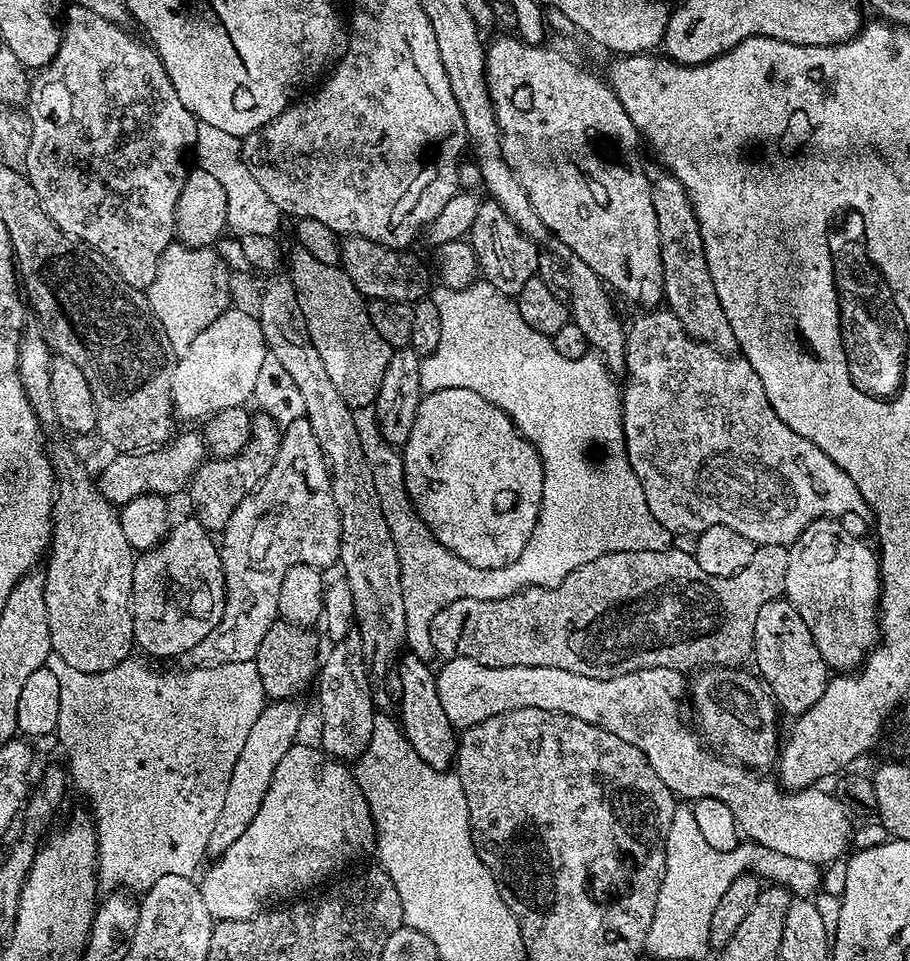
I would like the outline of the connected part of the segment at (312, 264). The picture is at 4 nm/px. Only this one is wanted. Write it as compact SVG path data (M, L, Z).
M297 247L295 251L292 256L292 268L290 267L292 284L296 287L296 297L302 306L310 338L318 350L318 358L322 358L322 366L326 366L326 374L330 374L330 382L334 382L338 394L342 394L349 408L373 405L393 348L388 345L386 338L382 338L382 334L378 334L378 330L374 330L365 297L361 296L354 282L350 282L343 268L318 262L318 258L314 258L314 254L310 254L304 248Z

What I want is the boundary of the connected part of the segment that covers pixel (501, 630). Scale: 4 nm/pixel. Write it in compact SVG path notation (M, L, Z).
M783 544L759 545L750 558L747 566L742 566L738 574L718 578L714 574L706 574L702 566L698 566L693 554L682 554L677 548L666 550L642 550L641 552L611 552L594 562L586 562L586 566L578 566L562 582L553 588L524 588L521 592L510 594L506 598L483 600L482 598L458 598L458 602L450 602L438 614L434 614L434 622L430 626L430 642L433 653L444 660L454 658L470 658L482 666L501 668L502 666L550 666L558 670L570 670L570 674L586 674L586 678L618 678L622 674L630 674L634 670L647 668L665 668L681 674L692 674L709 666L717 668L734 668L743 665L744 659L752 656L754 646L754 622L758 619L758 610L766 606L766 602L774 602L784 596L786 586L786 565L790 562L788 548Z

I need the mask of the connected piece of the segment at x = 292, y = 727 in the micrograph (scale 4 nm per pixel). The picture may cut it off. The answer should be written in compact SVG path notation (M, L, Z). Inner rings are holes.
M295 699L273 700L265 703L262 714L254 721L250 735L242 746L242 754L238 754L238 763L234 766L234 774L230 774L230 787L226 790L226 803L218 814L218 823L210 834L208 856L215 858L222 855L238 837L254 822L254 814L262 806L262 798L266 798L266 790L270 790L270 782L274 778L274 770L278 770L278 762L297 743L300 732L300 719L304 712L296 705Z

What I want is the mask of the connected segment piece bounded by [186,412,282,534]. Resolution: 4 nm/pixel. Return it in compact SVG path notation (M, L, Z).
M263 412L252 417L251 436L246 446L238 454L227 458L208 458L198 466L192 475L192 483L186 489L186 496L192 499L194 518L202 527L213 534L223 533L232 511L238 506L243 496L255 490L258 483L267 476L282 438L282 428L273 418Z

